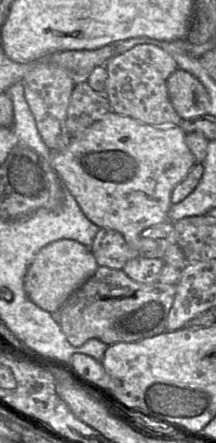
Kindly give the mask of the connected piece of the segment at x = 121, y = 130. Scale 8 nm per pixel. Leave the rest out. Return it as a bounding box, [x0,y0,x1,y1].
[50,111,197,252]

